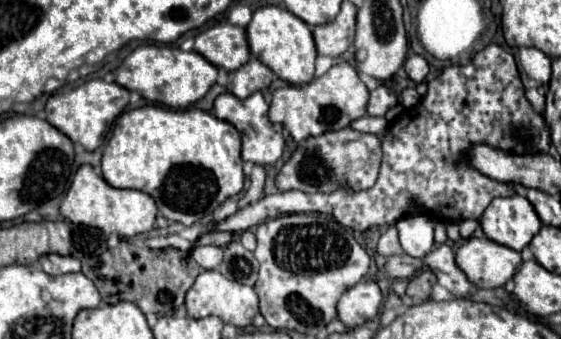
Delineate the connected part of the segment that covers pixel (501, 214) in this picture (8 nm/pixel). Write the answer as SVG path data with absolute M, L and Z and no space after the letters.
M524 197L494 199L480 219L484 235L514 251L522 251L540 231L542 223L534 207Z

